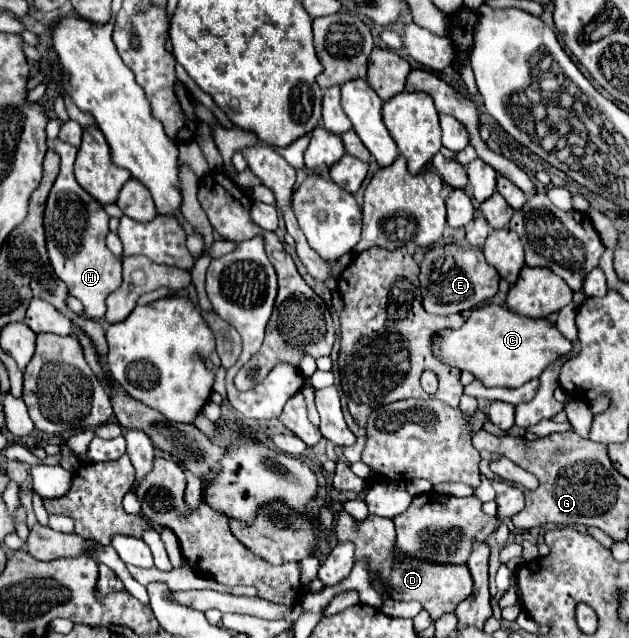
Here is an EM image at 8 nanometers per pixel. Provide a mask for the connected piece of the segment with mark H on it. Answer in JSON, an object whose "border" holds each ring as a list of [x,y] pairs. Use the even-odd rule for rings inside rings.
{"border":[[[47,139],[49,149],[53,149],[61,157],[61,171],[55,179],[43,213],[45,227],[45,243],[51,267],[55,275],[67,285],[69,295],[77,297],[83,303],[83,313],[89,319],[101,319],[107,311],[105,299],[121,285],[121,263],[123,257],[113,255],[105,247],[105,237],[109,233],[109,215],[103,205],[95,201],[73,177],[73,163],[77,155],[77,147],[61,141]]]}

